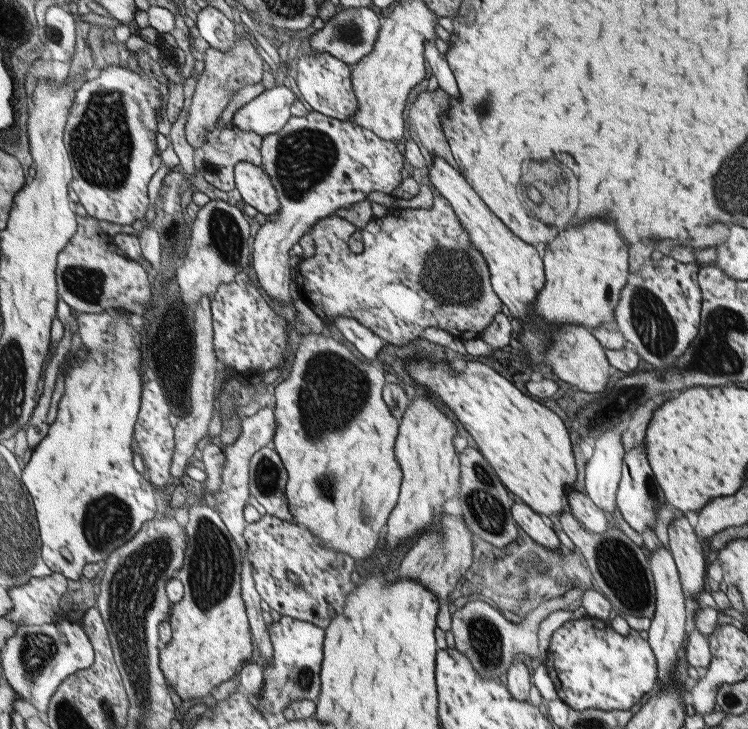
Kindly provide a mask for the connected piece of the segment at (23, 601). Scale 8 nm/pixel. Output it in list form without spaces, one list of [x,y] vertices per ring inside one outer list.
[[[58,571],[52,576],[33,578],[24,586],[17,583],[12,590],[14,610],[5,617],[20,625],[56,624],[60,614],[64,612],[60,602],[70,591],[70,581]]]

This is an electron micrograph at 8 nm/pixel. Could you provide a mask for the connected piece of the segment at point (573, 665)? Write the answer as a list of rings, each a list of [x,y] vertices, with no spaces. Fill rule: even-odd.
[[[586,616],[578,620],[570,620],[564,623],[554,634],[552,635],[549,648],[547,650],[545,667],[547,668],[550,678],[554,682],[560,680],[560,686],[562,686],[562,698],[564,698],[564,704],[567,704],[569,708],[574,710],[586,710],[586,709],[598,709],[598,710],[630,710],[632,706],[636,706],[644,694],[652,692],[654,684],[656,684],[656,653],[649,645],[649,642],[644,640],[640,635],[640,631],[631,629],[631,633],[626,635],[618,634],[618,631],[614,631],[609,622],[604,619],[598,619],[596,617]]]

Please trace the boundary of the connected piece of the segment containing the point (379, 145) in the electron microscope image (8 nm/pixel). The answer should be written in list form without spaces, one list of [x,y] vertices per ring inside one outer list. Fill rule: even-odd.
[[[316,111],[306,116],[292,116],[282,130],[276,134],[264,137],[262,166],[274,182],[280,194],[282,213],[262,225],[255,241],[254,266],[261,285],[270,298],[278,302],[289,304],[290,298],[290,248],[300,240],[300,236],[310,231],[318,221],[330,217],[340,209],[347,209],[350,205],[367,199],[370,192],[384,192],[390,194],[398,188],[402,176],[402,154],[398,152],[396,143],[390,142],[374,134],[374,132],[360,127],[349,120],[330,118]]]

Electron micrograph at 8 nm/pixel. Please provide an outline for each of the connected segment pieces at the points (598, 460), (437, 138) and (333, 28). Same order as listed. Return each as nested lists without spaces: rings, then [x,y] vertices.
[[[607,430],[595,439],[593,456],[586,464],[586,495],[598,508],[612,515],[617,506],[616,491],[625,452],[621,435]]]
[[[440,88],[427,90],[420,92],[410,106],[410,138],[418,145],[428,168],[432,166],[434,156],[445,158],[458,168],[442,129],[441,116],[452,111],[450,98],[452,97]]]
[[[368,7],[340,8],[331,22],[326,23],[322,30],[317,30],[309,37],[312,53],[314,55],[316,53],[330,53],[336,59],[354,66],[374,49],[380,26],[381,18],[378,18],[377,12]]]

